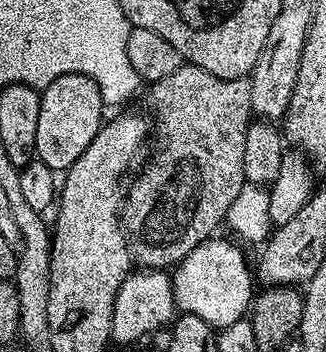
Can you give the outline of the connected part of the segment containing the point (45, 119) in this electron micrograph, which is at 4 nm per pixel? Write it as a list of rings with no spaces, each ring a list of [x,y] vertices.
[[[70,73],[49,83],[39,98],[37,115],[37,143],[33,153],[40,161],[56,171],[66,171],[80,159],[86,148],[93,143],[100,126],[105,121],[105,106],[95,81],[81,75]]]

